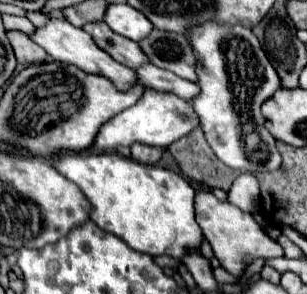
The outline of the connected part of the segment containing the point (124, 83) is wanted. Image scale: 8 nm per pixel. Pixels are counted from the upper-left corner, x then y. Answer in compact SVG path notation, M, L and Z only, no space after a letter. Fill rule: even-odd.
M49 19L43 27L35 27L35 31L29 35L31 41L35 41L39 47L43 47L53 61L59 61L59 63L69 63L69 65L75 65L79 69L85 69L87 73L99 73L107 79L111 79L117 89L125 91L129 89L131 85L139 83L137 77L135 77L135 71L133 69L127 69L125 65L113 61L103 49L99 49L95 45L95 41L89 37L89 33L85 33L83 29L79 27L73 27L69 21L65 19Z

